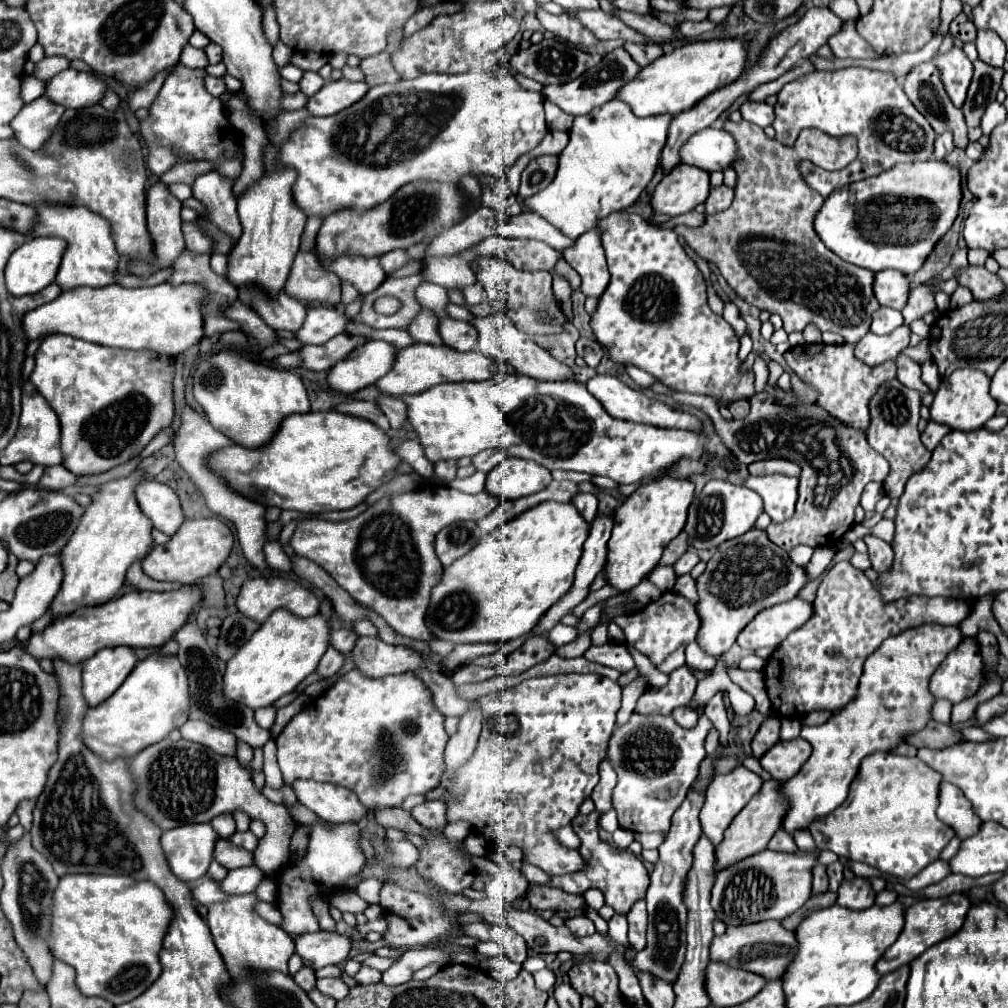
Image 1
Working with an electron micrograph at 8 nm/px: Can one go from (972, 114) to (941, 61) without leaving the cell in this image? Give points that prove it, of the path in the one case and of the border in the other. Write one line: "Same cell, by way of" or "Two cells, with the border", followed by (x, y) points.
Two cells, with the border (961, 108), (964, 104), (964, 101), (966, 100), (967, 90), (970, 86), (973, 77), (973, 63)

